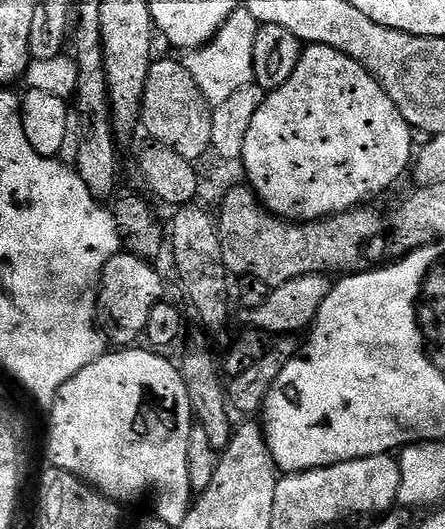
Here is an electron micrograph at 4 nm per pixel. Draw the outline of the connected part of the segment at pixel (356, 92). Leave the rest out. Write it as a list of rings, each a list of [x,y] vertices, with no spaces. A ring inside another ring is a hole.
[[[313,43],[301,50],[294,77],[277,91],[267,92],[262,109],[254,113],[242,166],[252,190],[272,214],[289,221],[326,219],[371,204],[403,177],[414,159],[410,131],[394,101],[366,68],[338,49]]]

